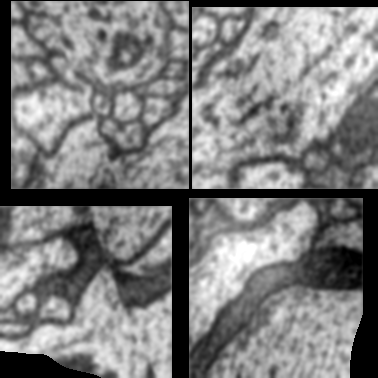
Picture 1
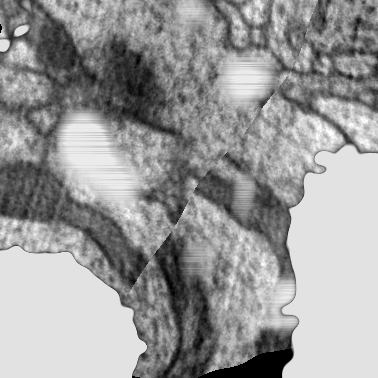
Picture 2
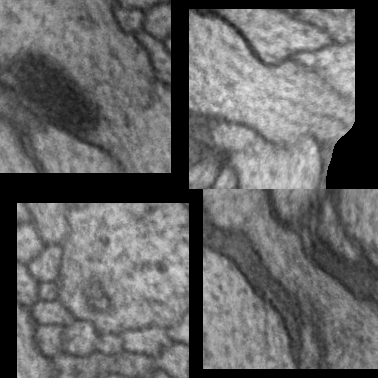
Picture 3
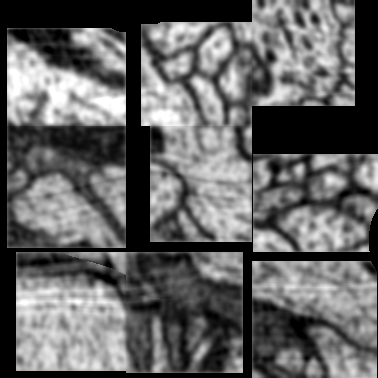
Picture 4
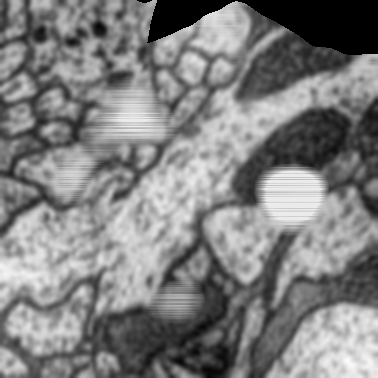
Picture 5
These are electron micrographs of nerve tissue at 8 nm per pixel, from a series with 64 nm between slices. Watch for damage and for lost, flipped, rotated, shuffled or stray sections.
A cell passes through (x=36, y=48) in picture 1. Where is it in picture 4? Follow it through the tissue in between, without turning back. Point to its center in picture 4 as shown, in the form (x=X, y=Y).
(x=376, y=174)

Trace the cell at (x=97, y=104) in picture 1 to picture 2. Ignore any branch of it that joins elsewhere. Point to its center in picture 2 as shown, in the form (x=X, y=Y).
(x=324, y=65)

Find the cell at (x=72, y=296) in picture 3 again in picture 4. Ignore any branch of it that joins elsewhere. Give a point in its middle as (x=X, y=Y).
(x=284, y=29)

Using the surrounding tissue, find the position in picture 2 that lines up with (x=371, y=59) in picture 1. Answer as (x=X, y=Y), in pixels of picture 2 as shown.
(x=53, y=0)

